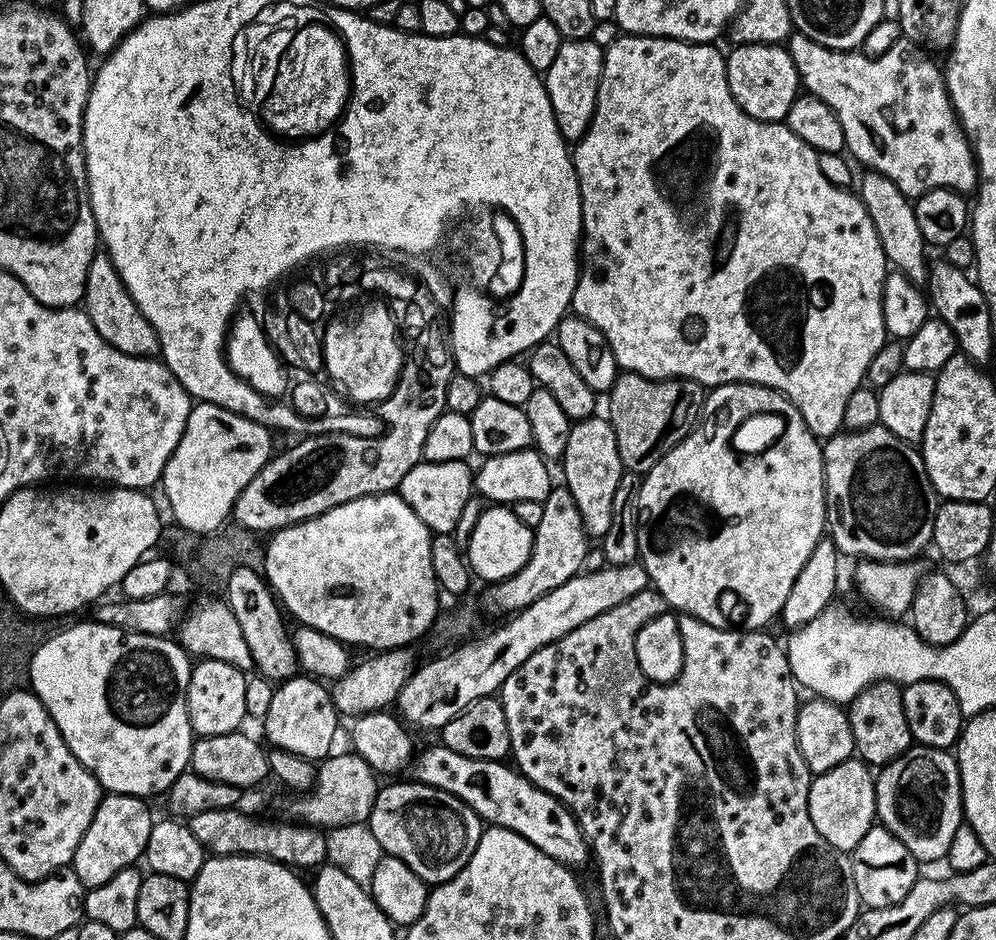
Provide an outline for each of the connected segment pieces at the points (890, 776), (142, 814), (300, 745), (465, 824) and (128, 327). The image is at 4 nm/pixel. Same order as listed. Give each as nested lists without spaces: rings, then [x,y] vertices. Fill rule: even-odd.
[[[920,750],[917,756],[911,756],[879,769],[875,777],[876,819],[881,825],[884,823],[883,831],[902,842],[917,861],[943,861],[964,820],[960,766],[948,750]]]
[[[108,794],[101,799],[86,834],[78,842],[70,865],[71,871],[76,872],[84,883],[85,889],[102,886],[114,878],[114,874],[133,867],[137,863],[136,859],[144,856],[144,848],[148,845],[154,823],[154,817],[148,813],[144,804],[147,803],[138,796]]]
[[[297,674],[291,680],[283,681],[273,691],[270,710],[266,710],[262,721],[265,736],[263,739],[269,745],[272,743],[273,749],[293,752],[295,756],[304,756],[307,760],[320,762],[333,751],[336,720],[338,713],[332,692],[319,679],[307,674]]]
[[[411,783],[392,784],[389,788],[381,787],[366,824],[371,828],[383,851],[406,862],[406,866],[410,866],[410,870],[414,870],[414,874],[418,874],[418,878],[425,884],[445,884],[447,880],[456,877],[466,866],[466,862],[470,862],[480,841],[482,821],[473,808],[465,804],[460,797],[451,796],[449,792],[443,792],[441,788],[432,788],[429,784]]]
[[[100,250],[90,262],[90,270],[86,274],[86,290],[82,301],[82,311],[88,315],[90,322],[94,322],[94,330],[102,334],[114,350],[122,350],[122,354],[131,356],[147,356],[156,358],[160,356],[160,339],[150,326],[146,314],[138,310],[138,302],[130,298],[114,262],[108,256],[108,253]]]

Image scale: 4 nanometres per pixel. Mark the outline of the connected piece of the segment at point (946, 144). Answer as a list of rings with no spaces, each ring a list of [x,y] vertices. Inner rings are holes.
[[[793,31],[786,47],[800,76],[803,91],[817,96],[830,106],[830,110],[834,110],[834,114],[838,114],[838,122],[842,122],[844,147],[857,165],[865,164],[865,169],[890,178],[894,186],[898,186],[898,190],[909,198],[935,188],[953,188],[955,192],[968,194],[977,187],[976,157],[952,108],[941,65],[936,65],[932,61],[935,59],[913,40],[897,38],[881,56],[863,56],[860,50],[836,52]]]

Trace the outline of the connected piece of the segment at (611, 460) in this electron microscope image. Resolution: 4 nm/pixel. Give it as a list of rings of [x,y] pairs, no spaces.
[[[597,414],[573,423],[570,439],[566,441],[562,463],[564,463],[563,483],[570,490],[570,494],[574,494],[574,502],[578,502],[578,514],[582,514],[585,530],[589,537],[603,538],[606,530],[610,530],[610,518],[614,510],[614,490],[618,490],[620,477],[626,471],[618,458],[618,446],[612,425],[603,415]]]

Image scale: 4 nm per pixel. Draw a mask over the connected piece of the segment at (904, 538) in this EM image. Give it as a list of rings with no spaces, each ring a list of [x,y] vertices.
[[[875,424],[869,428],[863,428],[857,432],[841,430],[834,436],[829,436],[823,441],[822,451],[824,453],[824,495],[826,497],[826,532],[836,544],[837,550],[845,557],[856,556],[857,561],[881,560],[884,563],[898,562],[899,560],[915,560],[921,554],[924,547],[932,544],[934,534],[934,518],[940,509],[941,501],[936,495],[934,486],[926,474],[924,457],[921,456],[919,447],[913,446],[909,441],[898,438],[894,433],[885,428],[883,424]]]

